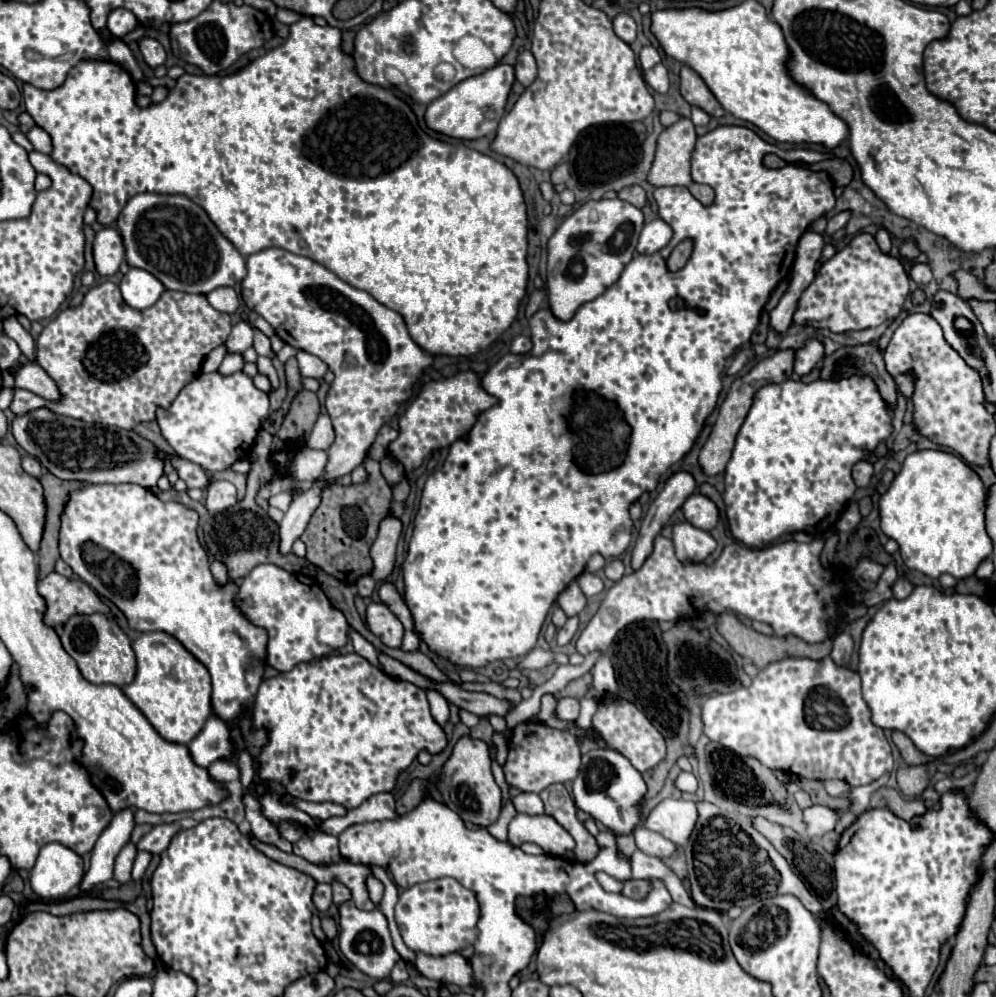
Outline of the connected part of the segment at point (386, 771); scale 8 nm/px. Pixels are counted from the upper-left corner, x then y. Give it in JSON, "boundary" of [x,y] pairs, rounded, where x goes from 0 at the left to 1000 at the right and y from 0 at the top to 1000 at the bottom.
{"boundary":[[[331,656],[331,658],[325,658],[325,660],[317,662],[317,664],[301,666],[301,668],[297,668],[295,672],[291,672],[287,676],[279,676],[279,678],[267,680],[261,686],[261,690],[257,694],[257,700],[255,700],[255,706],[253,706],[253,732],[261,732],[261,730],[265,730],[267,736],[269,736],[269,744],[263,748],[261,756],[257,758],[257,764],[259,764],[259,772],[257,774],[259,774],[261,780],[275,782],[275,784],[283,786],[287,790],[287,794],[297,798],[297,800],[303,800],[303,802],[309,802],[309,804],[337,804],[337,806],[343,806],[347,810],[361,808],[373,796],[392,794],[396,790],[398,776],[402,772],[410,770],[424,750],[432,752],[432,756],[438,756],[438,754],[442,754],[448,748],[446,732],[432,718],[432,708],[430,708],[428,694],[422,692],[420,688],[412,686],[412,684],[404,684],[404,682],[392,680],[390,676],[386,676],[380,670],[376,670],[373,666],[369,666],[359,656]]]}

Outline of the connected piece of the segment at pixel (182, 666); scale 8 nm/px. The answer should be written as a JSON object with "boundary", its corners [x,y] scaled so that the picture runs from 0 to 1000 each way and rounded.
{"boundary":[[[147,634],[133,644],[133,650],[139,664],[137,680],[133,686],[124,688],[122,694],[165,742],[191,746],[203,732],[209,718],[213,718],[213,686],[207,668],[203,668],[185,648],[181,648],[181,644],[177,644],[177,640],[167,634]]]}

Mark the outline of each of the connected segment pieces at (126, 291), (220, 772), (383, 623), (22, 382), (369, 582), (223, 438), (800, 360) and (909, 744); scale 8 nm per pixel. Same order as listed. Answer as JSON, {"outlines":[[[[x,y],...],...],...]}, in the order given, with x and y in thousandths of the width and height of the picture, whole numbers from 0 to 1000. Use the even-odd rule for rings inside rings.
{"outlines":[[[[131,269],[120,283],[122,299],[129,307],[143,311],[153,307],[165,293],[165,287],[147,271]]],[[[227,762],[215,764],[215,766],[209,770],[209,776],[211,776],[213,782],[225,784],[225,786],[229,786],[229,784],[241,780],[241,772],[239,772],[237,764],[227,764]]],[[[371,604],[367,612],[367,624],[369,630],[376,638],[380,638],[388,648],[392,650],[402,650],[404,638],[406,638],[406,628],[402,622],[386,608],[384,604]]],[[[27,363],[18,371],[16,387],[24,389],[28,393],[34,393],[50,403],[60,403],[60,399],[62,399],[56,383],[46,375],[44,369],[40,369],[36,364]]],[[[365,576],[365,578],[359,580],[357,590],[359,590],[359,596],[363,600],[371,600],[376,596],[376,592],[378,592],[378,584],[376,584],[376,580],[371,576]]],[[[201,373],[201,377],[179,393],[169,409],[157,409],[157,423],[167,443],[179,457],[201,465],[207,473],[227,471],[235,461],[247,459],[267,417],[269,395],[259,391],[245,373],[235,373],[231,377]]],[[[813,341],[805,351],[799,351],[799,361],[797,361],[797,373],[801,377],[813,375],[813,371],[819,367],[819,363],[825,359],[827,347],[823,341]]],[[[898,734],[898,736],[896,736],[896,744],[902,748],[902,752],[904,752],[904,756],[906,756],[906,760],[908,760],[910,766],[920,768],[920,766],[932,764],[932,758],[926,756],[924,752],[920,752],[918,744],[916,744],[908,734]]]]}

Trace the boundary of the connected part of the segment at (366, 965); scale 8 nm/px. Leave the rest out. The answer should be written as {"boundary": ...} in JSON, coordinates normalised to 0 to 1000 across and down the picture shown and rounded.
{"boundary":[[[353,903],[341,909],[341,953],[361,975],[380,983],[392,981],[394,969],[402,963],[400,955],[394,949],[394,941],[386,917],[380,911],[371,915],[359,913]]]}

